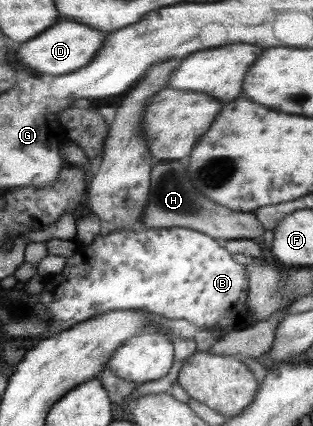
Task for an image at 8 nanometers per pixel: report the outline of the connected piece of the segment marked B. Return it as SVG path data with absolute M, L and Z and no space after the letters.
M171 227L137 232L121 230L95 237L87 248L78 248L74 256L67 259L60 274L44 277L44 290L37 296L51 313L50 332L47 336L69 330L87 321L99 312L115 310L145 310L161 314L167 319L185 319L201 329L214 330L221 337L231 332L243 332L258 323L255 313L247 307L249 280L246 266L237 264L225 247L221 248L214 237L198 229Z

